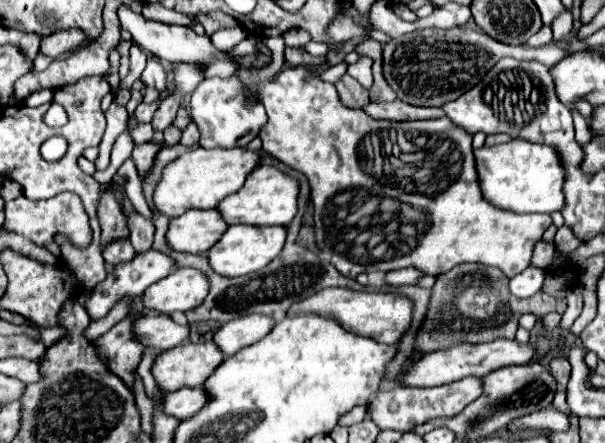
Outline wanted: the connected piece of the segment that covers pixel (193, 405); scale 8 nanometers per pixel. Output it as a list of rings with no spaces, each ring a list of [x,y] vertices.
[[[180,388],[176,392],[164,394],[160,406],[166,416],[184,420],[184,418],[190,418],[192,414],[196,414],[196,410],[200,410],[206,400],[208,398],[204,396],[202,388]]]

